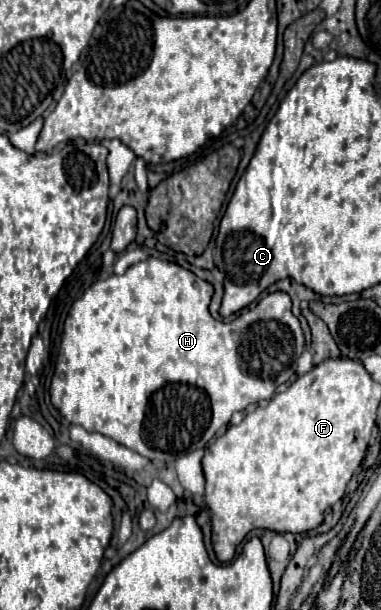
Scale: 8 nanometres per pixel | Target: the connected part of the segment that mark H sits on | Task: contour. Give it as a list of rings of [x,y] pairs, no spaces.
[[[147,258],[143,262],[133,264],[131,268],[127,268],[127,272],[123,276],[109,276],[107,280],[97,280],[79,300],[75,300],[75,304],[71,306],[67,318],[65,318],[65,326],[63,326],[63,340],[61,340],[61,348],[59,348],[59,356],[55,364],[55,374],[51,380],[51,402],[53,406],[71,422],[71,424],[79,424],[89,432],[101,432],[113,440],[117,440],[119,444],[139,452],[141,456],[149,458],[149,460],[161,460],[161,462],[173,462],[179,456],[185,456],[193,450],[205,448],[205,444],[213,438],[213,434],[223,426],[229,424],[233,412],[237,410],[245,410],[249,404],[255,404],[257,400],[269,400],[277,386],[285,384],[297,370],[297,358],[303,354],[305,350],[305,338],[303,338],[303,330],[299,320],[295,318],[295,314],[291,312],[291,298],[287,292],[271,292],[265,298],[261,298],[253,308],[243,310],[235,320],[231,322],[219,322],[209,314],[209,300],[213,294],[213,286],[201,278],[197,278],[191,270],[175,264],[175,262],[165,262],[165,260],[157,260],[157,258]]]

